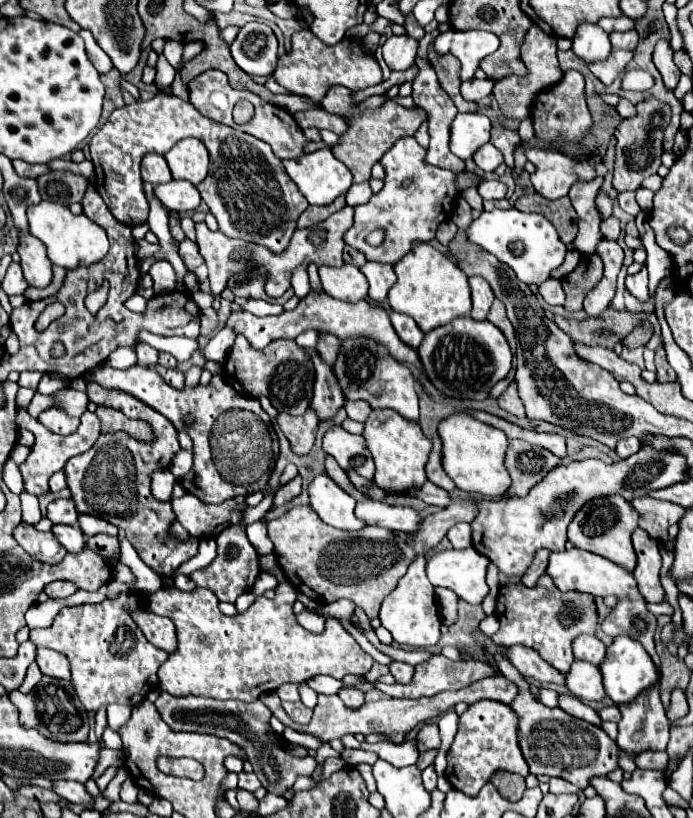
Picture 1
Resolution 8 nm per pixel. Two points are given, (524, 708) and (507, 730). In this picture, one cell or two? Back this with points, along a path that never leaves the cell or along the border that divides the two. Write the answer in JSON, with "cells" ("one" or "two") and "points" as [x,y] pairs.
{"cells":"two","points":[[510,705],[511,710],[514,710],[514,713],[517,715],[518,718],[519,748],[523,753],[524,761],[527,763],[530,773]]}

